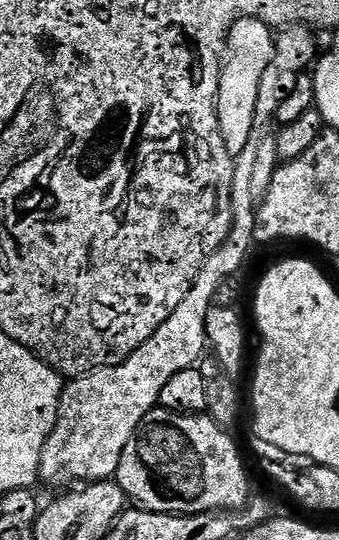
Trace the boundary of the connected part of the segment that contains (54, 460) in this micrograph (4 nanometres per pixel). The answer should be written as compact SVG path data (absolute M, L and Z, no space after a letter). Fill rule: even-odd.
M296 26L282 29L275 36L273 58L265 69L265 74L261 74L261 86L257 90L253 134L249 134L249 146L245 146L245 150L241 150L241 154L235 157L231 229L222 246L207 259L201 274L197 274L181 306L177 306L177 310L169 314L166 322L137 351L129 354L125 362L76 376L64 387L57 426L47 439L45 450L41 454L39 478L44 485L59 484L62 480L94 482L112 479L121 462L121 454L125 454L125 446L129 446L129 438L133 438L137 426L141 426L144 418L156 411L161 390L165 390L169 378L200 363L198 360L203 356L203 348L205 352L208 347L205 318L213 307L213 294L223 279L240 271L238 268L246 262L247 255L251 252L251 244L256 243L257 201L252 197L251 180L258 144L272 131L270 128L271 124L276 123L277 110L282 100L297 87L297 78L316 63L314 34L316 35L310 27Z

